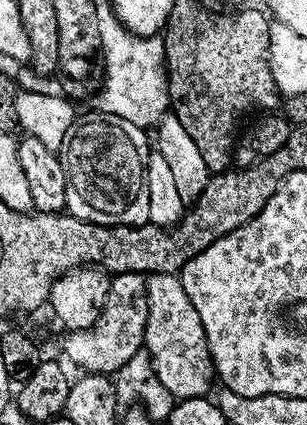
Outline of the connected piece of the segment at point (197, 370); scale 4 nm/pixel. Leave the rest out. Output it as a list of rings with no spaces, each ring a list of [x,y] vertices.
[[[150,273],[146,277],[146,282],[149,314],[144,347],[157,378],[178,401],[206,397],[215,378],[214,360],[208,348],[200,314],[189,301],[182,279],[176,273]]]

